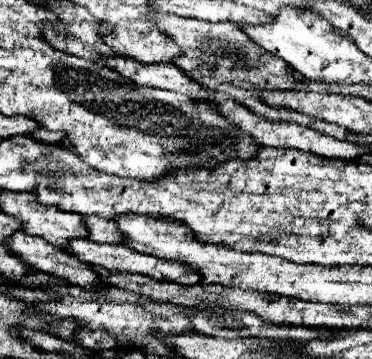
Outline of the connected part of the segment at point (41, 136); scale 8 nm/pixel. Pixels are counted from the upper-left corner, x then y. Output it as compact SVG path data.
M40 128L29 134L32 138L48 143L55 144L60 143L65 139L65 134L61 131L49 131L45 128Z

